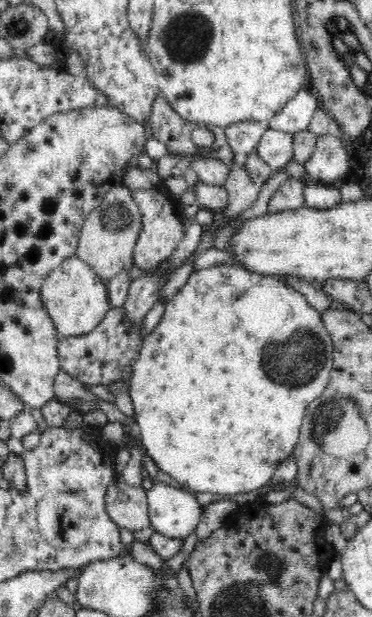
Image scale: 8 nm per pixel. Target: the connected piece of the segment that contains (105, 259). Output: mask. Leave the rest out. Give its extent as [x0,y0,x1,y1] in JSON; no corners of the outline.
[76,185,141,281]

